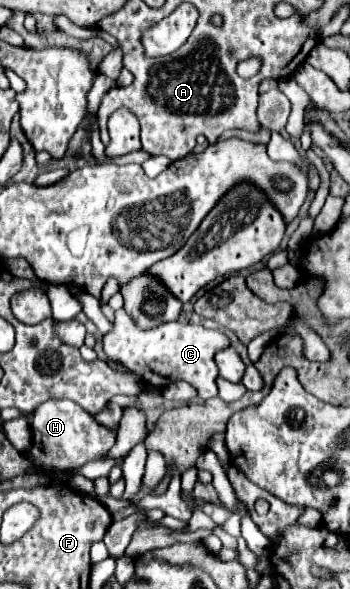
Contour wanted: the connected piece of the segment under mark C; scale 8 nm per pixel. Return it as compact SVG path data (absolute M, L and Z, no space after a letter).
M120 308L116 312L114 326L110 334L104 336L104 352L108 358L120 360L124 366L128 366L132 372L140 374L140 378L154 388L160 388L160 356L164 358L164 376L170 380L184 380L192 384L198 390L198 398L208 400L212 396L218 396L218 368L214 364L214 352L220 348L230 346L230 340L224 336L224 332L204 328L202 324L180 324L180 322L170 322L164 326L158 326L154 330L140 330L132 318Z

